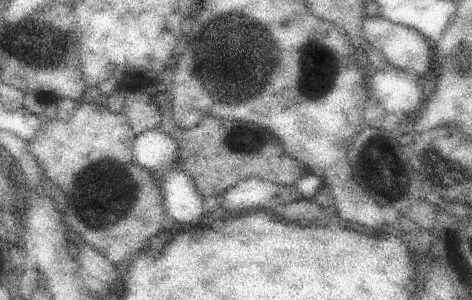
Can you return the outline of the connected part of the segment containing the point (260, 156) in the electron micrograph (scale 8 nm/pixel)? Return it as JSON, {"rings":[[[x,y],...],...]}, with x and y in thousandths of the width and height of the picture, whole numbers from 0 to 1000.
{"rings":[[[333,287],[324,307],[324,333],[341,380],[337,433],[379,480],[375,540],[405,587],[413,627],[434,673],[443,673],[439,653],[468,653],[519,593],[549,593],[595,620],[625,620],[655,573],[638,533],[617,527],[600,500],[595,467],[574,433],[561,433],[549,413],[494,400],[472,407],[464,393],[434,387],[434,400],[426,400],[413,427],[383,433],[367,400],[367,320],[358,313],[358,300]]]}

